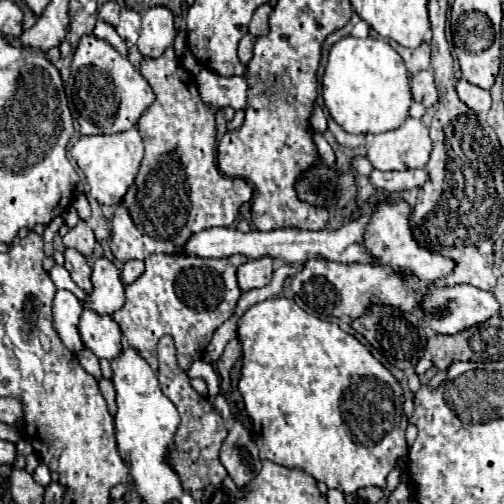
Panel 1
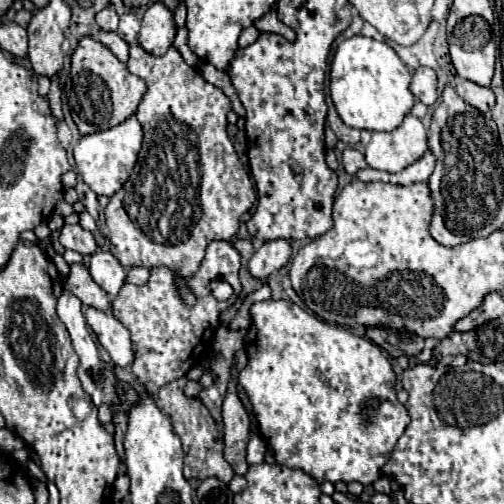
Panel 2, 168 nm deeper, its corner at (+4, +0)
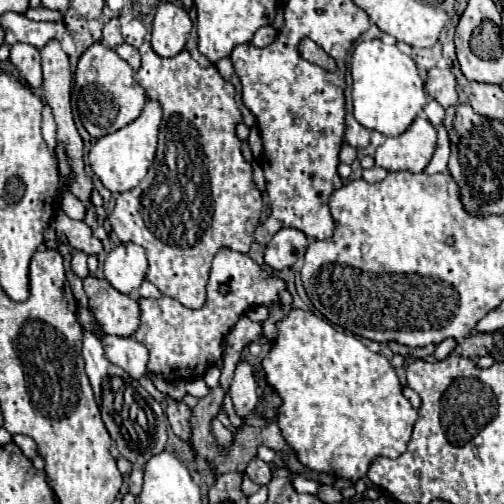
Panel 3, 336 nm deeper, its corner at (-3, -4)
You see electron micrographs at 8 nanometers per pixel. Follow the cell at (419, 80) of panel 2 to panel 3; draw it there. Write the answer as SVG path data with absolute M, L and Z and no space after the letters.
M430 69L428 81L424 85L426 93L430 93L444 109L450 105L458 105L458 91L456 91L456 77L450 69Z

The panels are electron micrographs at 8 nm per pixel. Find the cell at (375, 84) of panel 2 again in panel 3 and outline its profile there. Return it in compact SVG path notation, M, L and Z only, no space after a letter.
M357 39L354 48L355 46L350 71L356 121L366 129L380 131L382 135L402 135L426 103L424 83L418 75L416 63L412 61L412 57L404 55L396 45L386 45L380 39Z

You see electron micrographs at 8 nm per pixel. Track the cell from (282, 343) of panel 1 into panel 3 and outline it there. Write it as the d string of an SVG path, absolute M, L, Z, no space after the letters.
M292 309L290 315L278 323L278 339L262 361L262 367L268 383L282 397L278 427L298 453L298 461L308 469L356 481L368 473L368 465L376 457L400 457L400 453L404 453L418 413L402 395L400 381L390 361L380 353L372 353L354 335L332 327L310 311Z

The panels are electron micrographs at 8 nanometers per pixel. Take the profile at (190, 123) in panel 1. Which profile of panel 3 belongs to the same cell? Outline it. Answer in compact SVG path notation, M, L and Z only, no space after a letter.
M144 41L140 55L142 67L134 77L138 85L148 93L148 97L160 101L164 109L158 153L140 185L116 197L116 207L110 213L108 221L122 243L136 241L138 245L144 245L150 263L146 279L150 283L154 283L164 295L180 301L182 305L200 309L206 297L206 281L212 257L222 247L248 253L254 241L254 229L260 225L262 193L252 181L250 163L246 163L240 153L236 125L242 121L242 115L234 103L234 85L220 77L216 65L200 67L188 51L164 59L154 53L150 41Z

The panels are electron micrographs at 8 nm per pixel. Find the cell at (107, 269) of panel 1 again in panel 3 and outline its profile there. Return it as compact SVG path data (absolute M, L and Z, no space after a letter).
M122 243L116 249L112 249L104 261L104 275L106 281L122 291L132 293L140 287L148 271L148 259L144 247L136 243Z

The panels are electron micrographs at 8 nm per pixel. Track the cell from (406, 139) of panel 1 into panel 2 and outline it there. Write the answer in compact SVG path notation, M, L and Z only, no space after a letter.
M407 115L395 131L373 133L365 149L365 159L373 169L397 173L413 161L421 159L425 151L427 131L417 117Z

